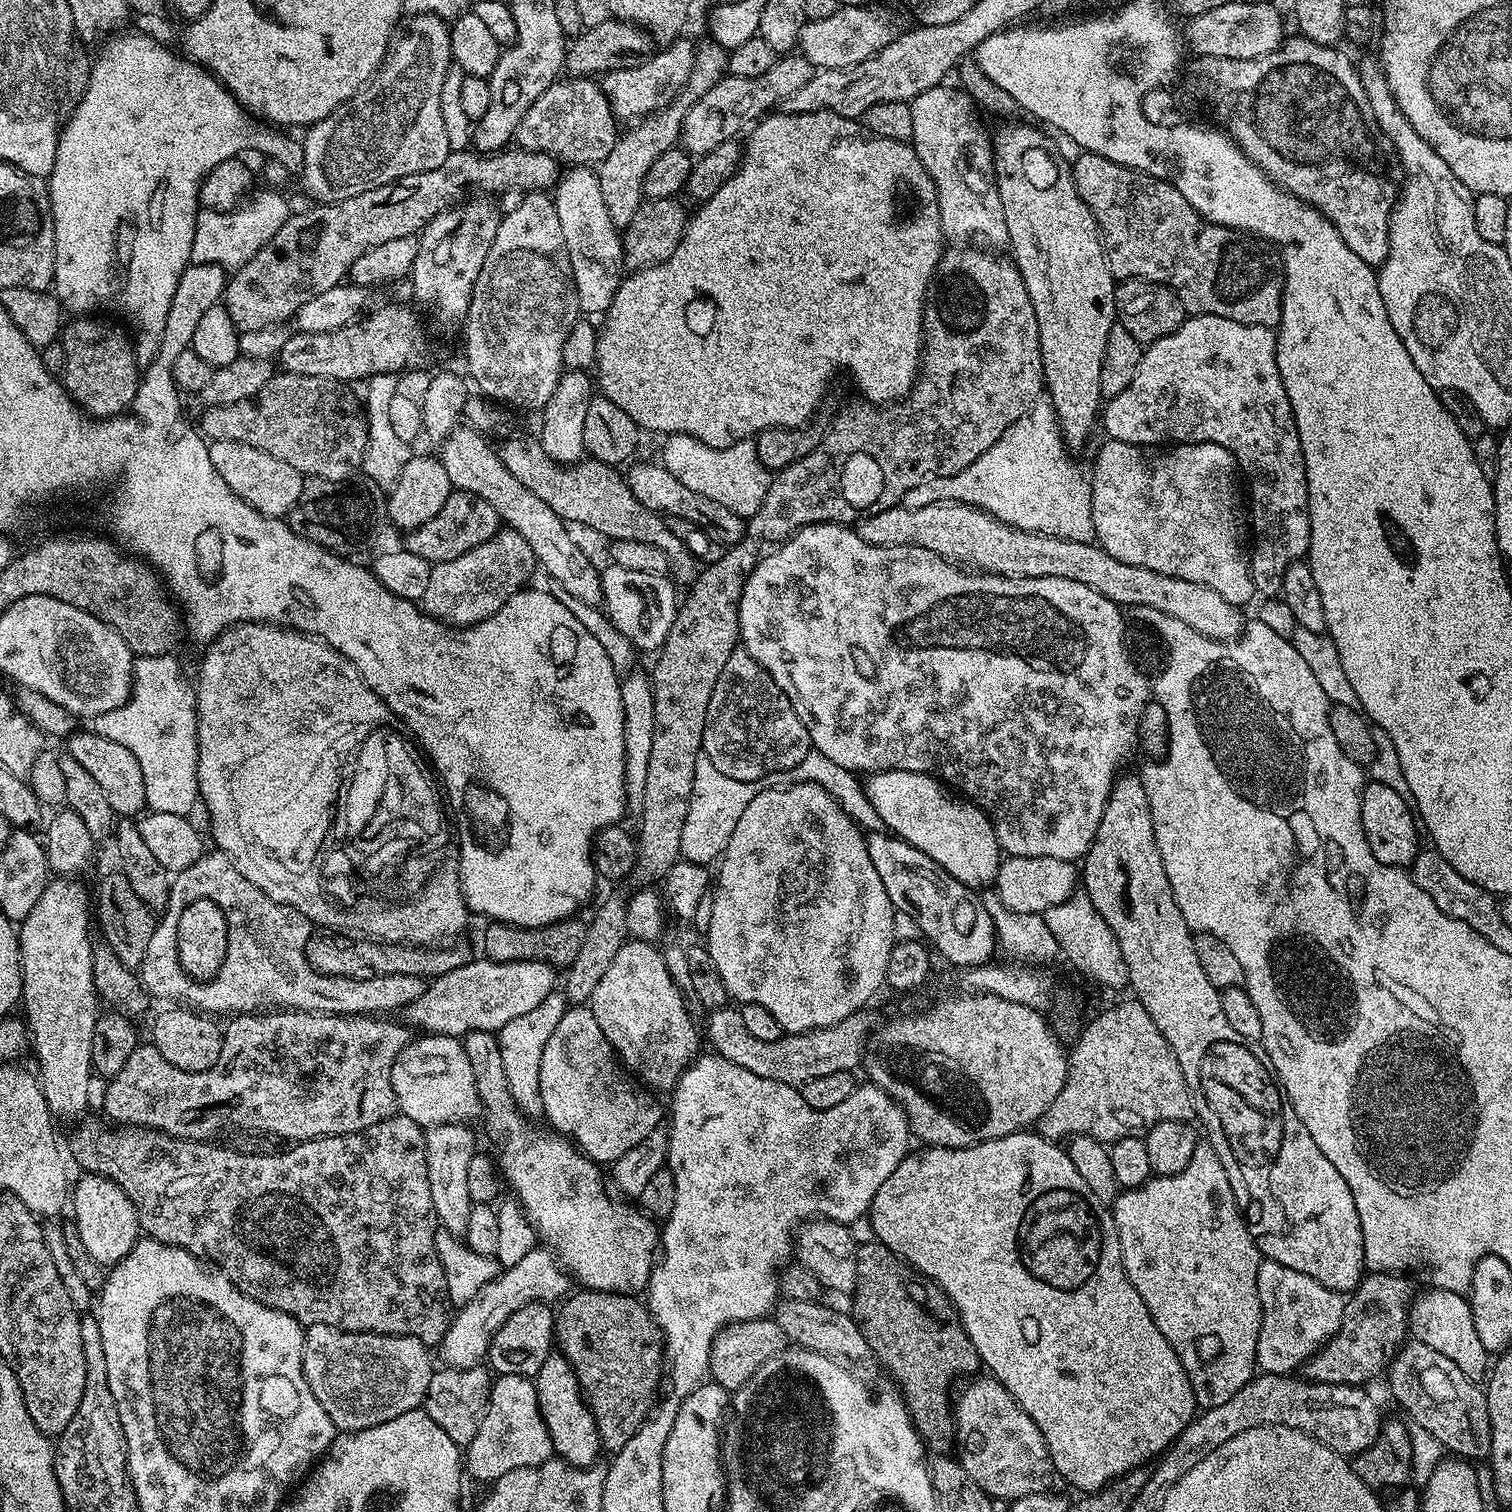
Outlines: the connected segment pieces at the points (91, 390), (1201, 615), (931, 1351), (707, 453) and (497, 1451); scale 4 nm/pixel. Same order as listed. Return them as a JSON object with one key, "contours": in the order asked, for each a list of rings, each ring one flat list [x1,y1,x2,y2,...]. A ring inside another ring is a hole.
{"contours":[[[80,316,73,320,60,335,65,352,64,387,91,417,109,419,121,415,131,407,142,379,133,337,110,318]],[[939,500,930,506,897,506,882,510,864,517,855,525,855,529,863,540,874,546,922,546,943,560,984,574,1018,578,1070,578,1070,582,1082,582,1082,586,1098,590,1098,594,1125,609,1162,610,1162,614,1170,614,1170,618,1186,622,1190,630,1211,640,1235,640,1246,624,1245,617,1240,617,1241,609,1226,602,1226,598,1210,590,1210,586,1186,582,1186,578,1174,578,1170,574,1158,574,1158,570,1146,570,1146,566,1118,562,1114,554,1106,554,1106,550,1095,542,1068,541,1066,538,1012,528,997,520,991,512,972,504,962,504,959,500]],[[877,1240,857,1247,855,1290,851,1300,850,1314,853,1320,862,1331,873,1357,876,1356,898,1382,912,1424,925,1443,925,1447,931,1453,949,1455,954,1446,955,1435,950,1386,957,1376,975,1375,982,1366,980,1355,974,1348,973,1340,960,1324,960,1318,952,1301,928,1277,921,1275,900,1256,894,1254,889,1247]],[[678,432,667,437,664,444,662,463,678,482,684,483,694,494,706,494,706,498,714,498,722,506,734,510,734,514,745,518,756,515,766,498,766,490,770,483,769,469,756,456,756,445,752,440,743,440,734,446,711,448,685,432]],[[512,1374,497,1375,492,1381,492,1391,488,1394,488,1407,478,1426,478,1434,474,1434,474,1442,466,1446,466,1472,476,1480,494,1482,502,1478,502,1474,510,1474,510,1470,519,1468,537,1468,542,1462,553,1459,554,1453,550,1434,546,1430,546,1422,542,1422,542,1414,538,1406,536,1385,529,1377]]]}

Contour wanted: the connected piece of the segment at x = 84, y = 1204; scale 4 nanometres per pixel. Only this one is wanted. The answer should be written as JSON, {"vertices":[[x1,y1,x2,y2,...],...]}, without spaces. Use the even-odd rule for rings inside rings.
{"vertices":[[84,1174,81,1177,77,1184,75,1181,70,1192,70,1212,76,1215,74,1223,78,1230,78,1238,82,1238,82,1246,86,1246,94,1262,115,1266,122,1258,126,1258,126,1254,130,1254,141,1235,136,1207,113,1180,95,1174]]}

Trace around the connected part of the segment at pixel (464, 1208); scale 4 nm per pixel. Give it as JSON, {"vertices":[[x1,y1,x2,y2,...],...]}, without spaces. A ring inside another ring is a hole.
{"vertices":[[467,1123,436,1124,426,1132,426,1158,430,1174,430,1198,434,1198,434,1210,439,1227,456,1237,463,1237,467,1230,473,1207,470,1189,466,1187,466,1170,470,1158,478,1150,476,1136]]}

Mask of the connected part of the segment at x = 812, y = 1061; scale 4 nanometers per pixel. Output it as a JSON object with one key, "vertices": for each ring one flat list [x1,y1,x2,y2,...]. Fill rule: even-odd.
{"vertices":[[736,1006,715,1009,707,1017,706,1025,708,1024,708,1036,716,1047,713,1048,715,1055,734,1062,734,1066,742,1066,742,1070,750,1070,750,1074,758,1074,758,1078,803,1086,825,1074,852,1072,861,1067,874,1028,874,1023,866,1013,861,1010,850,1014,850,1018,842,1022,834,1022,834,1026,815,1028,813,1032,785,1034,774,1042,762,1042,762,1038,754,1038,754,1034,746,1030,746,1022,742,1022,742,1014]]}

